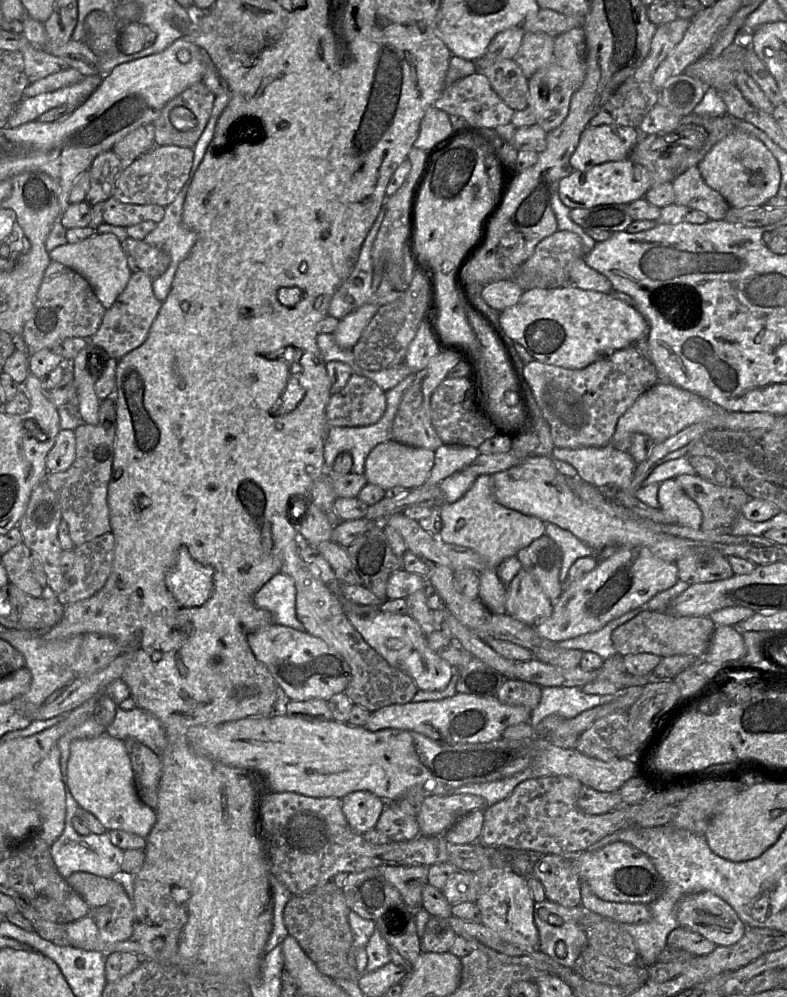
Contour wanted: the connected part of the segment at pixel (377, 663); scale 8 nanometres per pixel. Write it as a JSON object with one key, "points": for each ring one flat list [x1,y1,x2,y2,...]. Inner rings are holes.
{"points":[[299,535,298,539,293,539,284,546,280,572,291,576,294,580,296,617,303,624,305,631,322,639,328,646,340,653,348,663,351,674,343,692,354,704,370,712,388,705,411,702,418,690,413,679,400,669,391,666,367,644,346,617,338,594,317,578,302,560,298,553,299,546]]}

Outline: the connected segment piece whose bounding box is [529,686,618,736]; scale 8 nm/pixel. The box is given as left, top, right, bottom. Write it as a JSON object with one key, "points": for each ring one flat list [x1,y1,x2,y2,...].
{"points":[[541,687,541,699,531,711,529,723,535,729,535,736,540,733,541,721,550,715,564,719,574,718,583,711,611,702,618,695,586,694,580,687]]}

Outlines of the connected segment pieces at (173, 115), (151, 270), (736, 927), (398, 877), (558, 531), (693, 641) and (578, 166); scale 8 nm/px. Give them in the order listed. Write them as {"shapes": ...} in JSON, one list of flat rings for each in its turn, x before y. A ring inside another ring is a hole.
{"shapes":[[[200,81,169,100,153,122,155,127,155,145,193,148,209,121,215,98,216,96,206,87,204,82]],[[128,237,121,241,121,246,132,272,144,272,155,279,161,276,170,264,170,256,164,250,143,240]],[[709,891,683,896,676,915,679,927,699,933,717,946,735,944,746,930,736,911]],[[424,864,381,865,376,867,402,895,403,901,415,910,423,908,422,890,428,883,429,866]],[[545,523,545,535,550,537,559,546,562,553,562,567,559,574,565,586,565,580,571,565,579,558,592,556,596,561,602,562,613,555,619,547,606,546,600,553,578,539,574,534,556,524]],[[641,611,631,620,618,626,611,639,617,653,650,653,660,657,687,655,702,659,706,652,716,624,709,616,678,616,672,613]],[[600,125,588,126,570,157,575,171,585,171,593,166,629,159,637,143,638,129,630,126]]]}

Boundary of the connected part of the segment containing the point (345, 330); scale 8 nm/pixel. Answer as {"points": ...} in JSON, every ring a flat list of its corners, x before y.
{"points":[[365,304,340,319,333,332,336,344,340,348,352,350,379,308,375,304]]}

